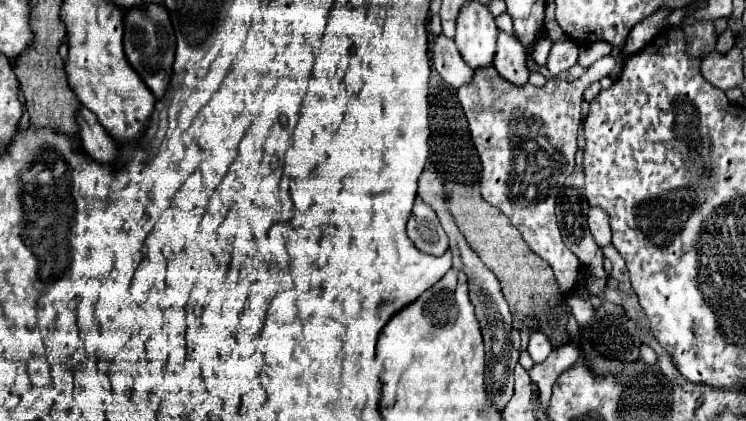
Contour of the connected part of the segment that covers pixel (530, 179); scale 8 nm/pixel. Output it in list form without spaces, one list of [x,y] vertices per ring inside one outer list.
[[[605,55],[573,83],[555,77],[543,87],[509,85],[499,77],[495,67],[487,67],[475,69],[471,85],[457,91],[483,165],[479,183],[483,199],[507,215],[513,227],[521,231],[527,245],[549,263],[563,293],[573,291],[581,275],[581,263],[561,241],[555,217],[555,191],[561,189],[575,167],[583,85],[587,89],[593,81],[607,77],[613,65],[615,57]]]

